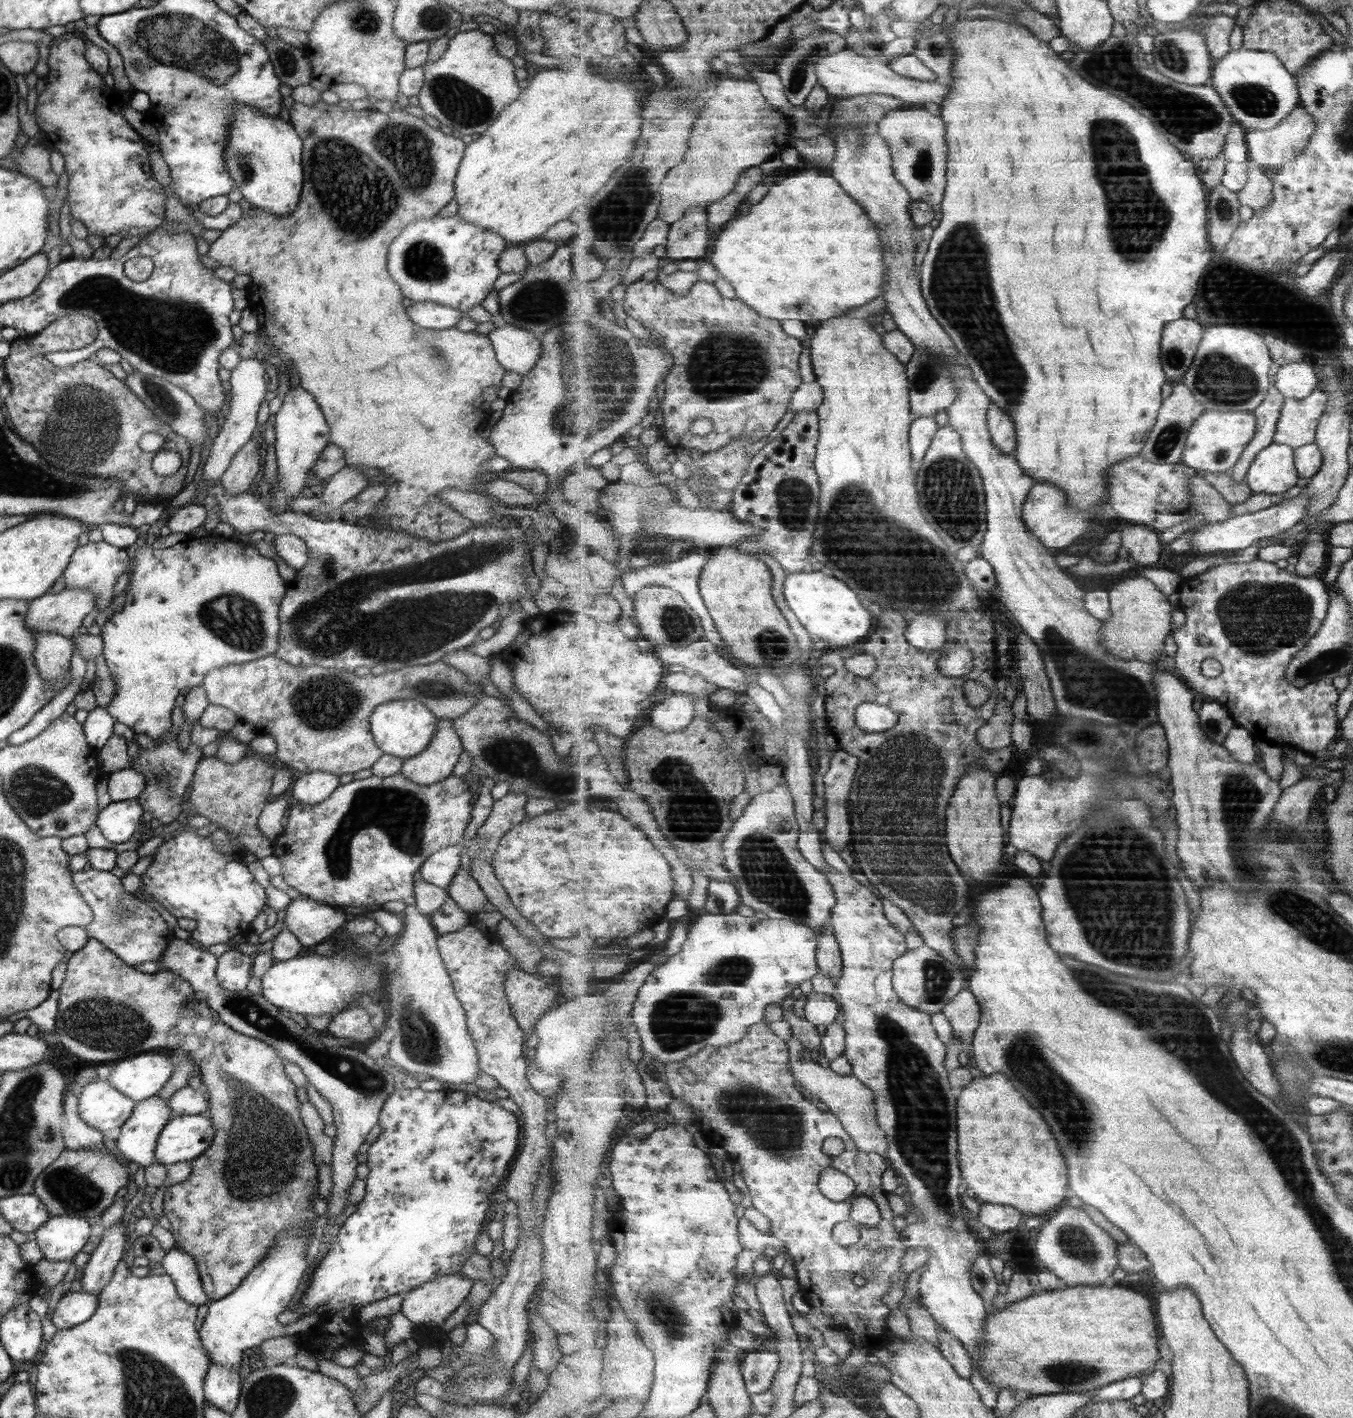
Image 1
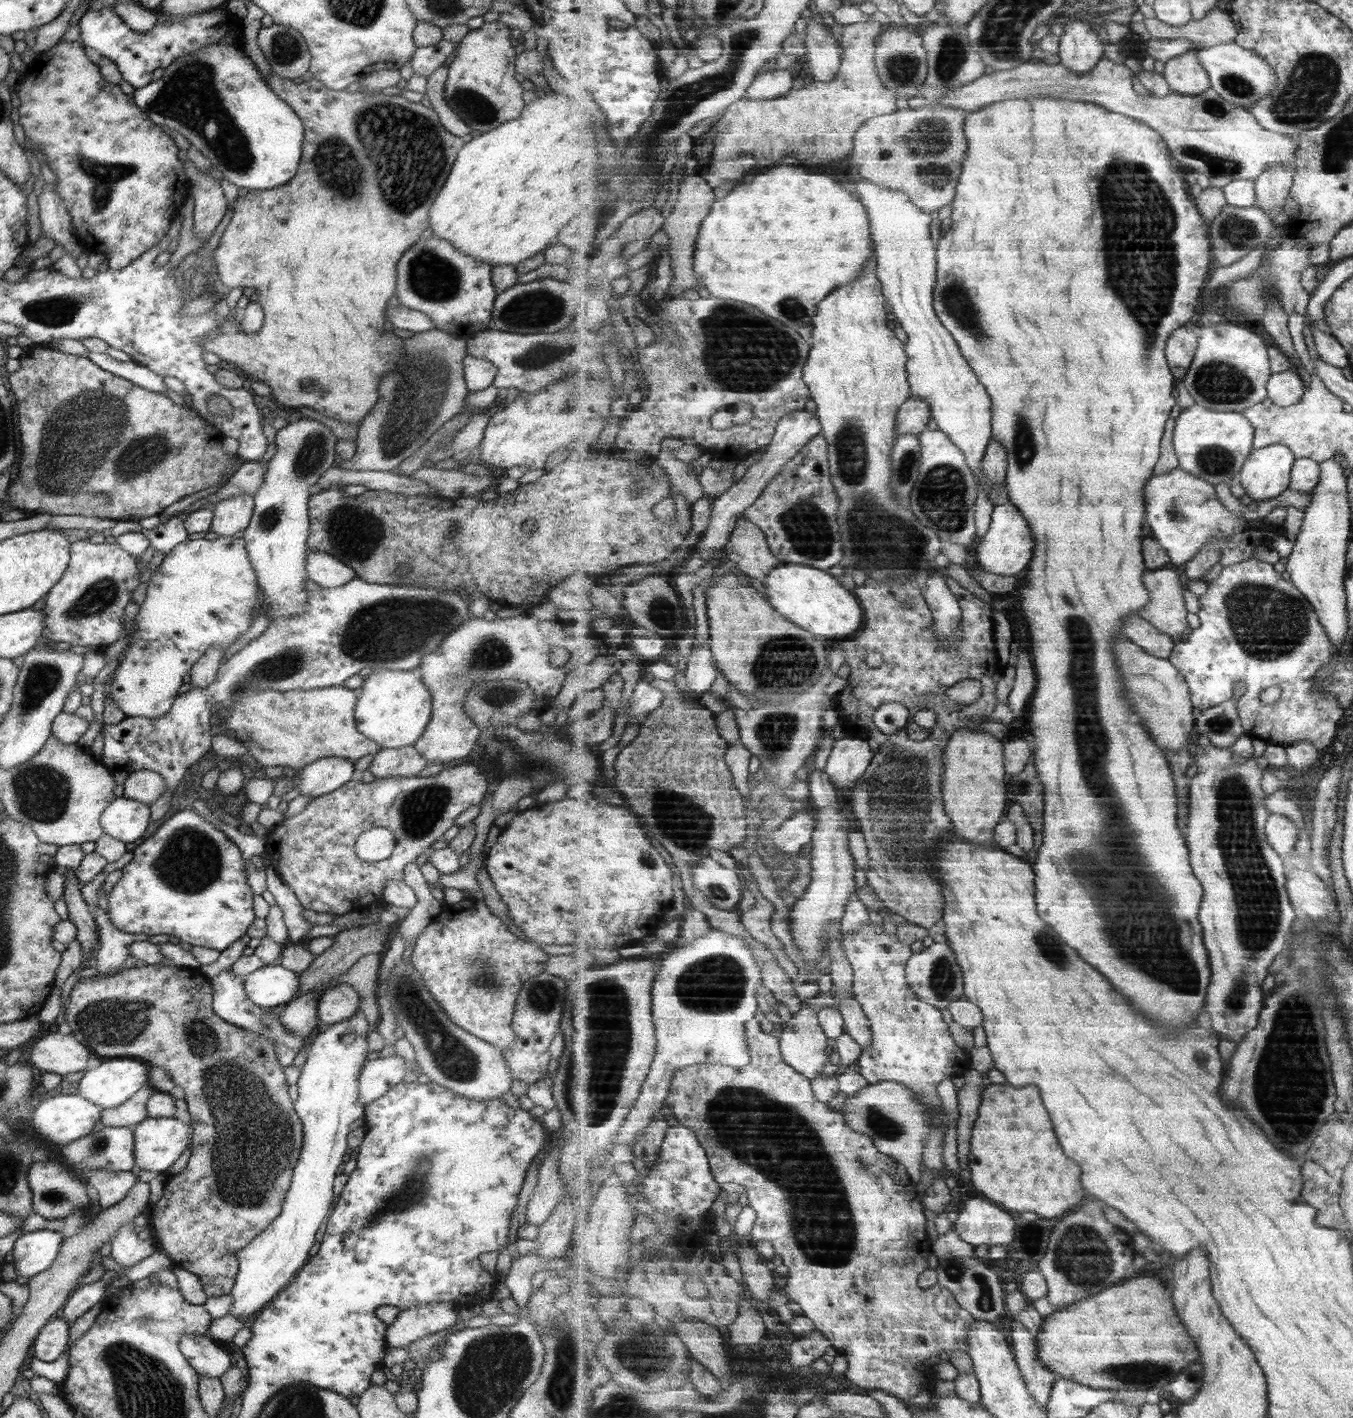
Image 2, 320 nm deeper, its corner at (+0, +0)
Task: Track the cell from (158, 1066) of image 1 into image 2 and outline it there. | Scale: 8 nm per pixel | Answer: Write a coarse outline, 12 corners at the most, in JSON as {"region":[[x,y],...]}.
{"region":[[134,1059],[101,1061],[77,1083],[78,1096],[115,1108],[147,1083]]}

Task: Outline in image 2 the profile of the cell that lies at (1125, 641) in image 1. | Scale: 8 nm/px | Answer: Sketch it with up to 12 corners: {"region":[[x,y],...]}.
{"region":[[1147,570],[1151,600],[1139,615],[1179,639],[1189,610],[1179,574]]}

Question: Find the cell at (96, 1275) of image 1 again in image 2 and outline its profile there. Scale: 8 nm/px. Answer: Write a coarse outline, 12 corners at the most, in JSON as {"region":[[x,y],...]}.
{"region":[[110,1276],[84,1284],[66,1298],[58,1315],[71,1325],[97,1302]]}

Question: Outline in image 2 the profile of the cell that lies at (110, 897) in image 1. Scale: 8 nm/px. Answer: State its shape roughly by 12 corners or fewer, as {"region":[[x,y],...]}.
{"region":[[98,906],[91,914],[99,929],[95,956],[100,978],[118,971],[131,942],[148,936],[117,931]]}

